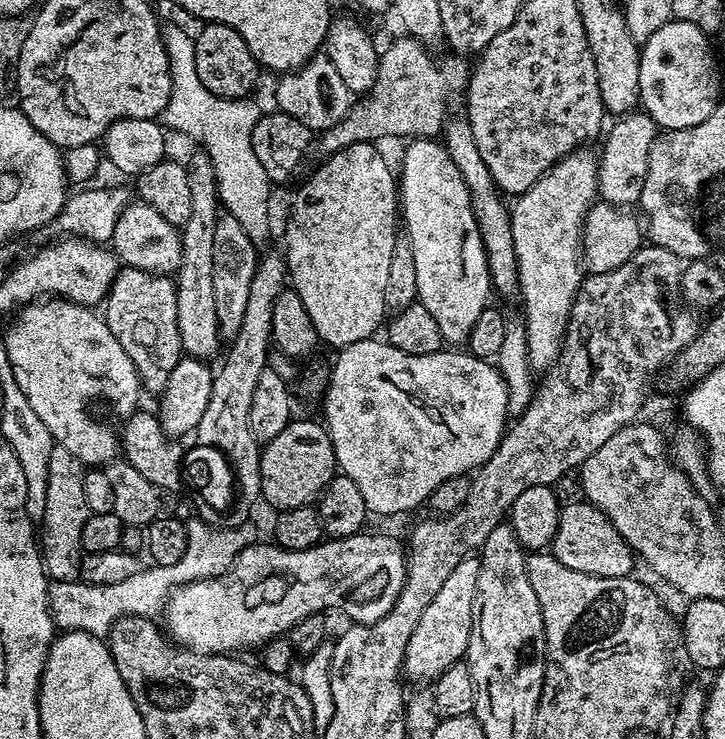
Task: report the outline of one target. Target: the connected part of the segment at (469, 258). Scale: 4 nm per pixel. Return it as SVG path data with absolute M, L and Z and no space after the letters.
M416 138L409 144L412 145L404 152L404 165L398 168L398 212L402 217L403 231L410 242L410 250L414 250L418 303L430 310L445 341L449 345L460 346L467 341L470 330L474 330L478 314L489 307L488 295L492 296L494 292L484 243L472 213L472 199L466 182L462 182L462 174L458 174L458 166L454 166L454 158L450 158L443 143L432 138Z

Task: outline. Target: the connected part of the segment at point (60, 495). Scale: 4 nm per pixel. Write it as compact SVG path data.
M53 447L49 460L48 497L46 498L46 523L48 529L42 536L42 559L47 575L52 580L66 580L73 575L74 558L72 551L77 551L80 531L89 518L84 512L84 480L80 477L81 465L73 460L65 448Z

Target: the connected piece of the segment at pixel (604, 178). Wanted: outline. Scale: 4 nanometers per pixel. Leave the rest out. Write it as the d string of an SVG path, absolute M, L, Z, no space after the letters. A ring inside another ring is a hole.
M643 110L625 112L615 123L608 137L607 132L603 137L604 149L598 152L598 196L605 204L636 206L640 203L650 150L657 138L658 129L654 118L650 118L650 114Z

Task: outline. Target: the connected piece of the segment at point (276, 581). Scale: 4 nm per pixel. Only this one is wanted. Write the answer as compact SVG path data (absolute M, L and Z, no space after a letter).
M361 530L355 536L341 540L328 538L313 548L293 552L287 552L272 542L257 542L242 550L242 554L238 554L220 576L173 588L162 612L163 627L179 647L190 652L201 652L204 656L240 654L243 648L259 649L269 640L291 633L302 618L323 613L323 608L341 608L349 616L349 621L357 624L378 622L390 612L398 594L402 594L407 573L406 548L395 536L372 535Z

